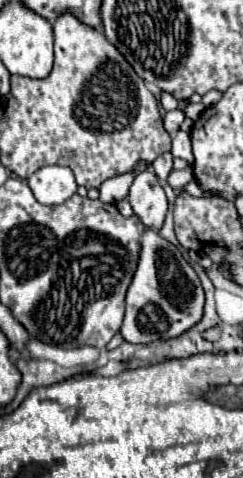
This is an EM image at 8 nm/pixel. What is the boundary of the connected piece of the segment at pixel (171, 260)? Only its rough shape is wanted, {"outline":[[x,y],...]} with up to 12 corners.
{"outline":[[144,229],[120,327],[130,343],[172,339],[204,311],[178,247]]}

